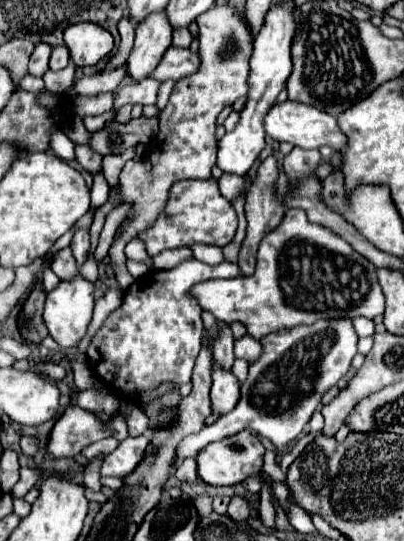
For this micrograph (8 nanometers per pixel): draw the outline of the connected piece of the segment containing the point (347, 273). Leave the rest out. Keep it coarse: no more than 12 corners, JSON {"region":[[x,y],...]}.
{"region":[[289,208],[253,276],[189,294],[269,332],[381,316],[377,268]]}

